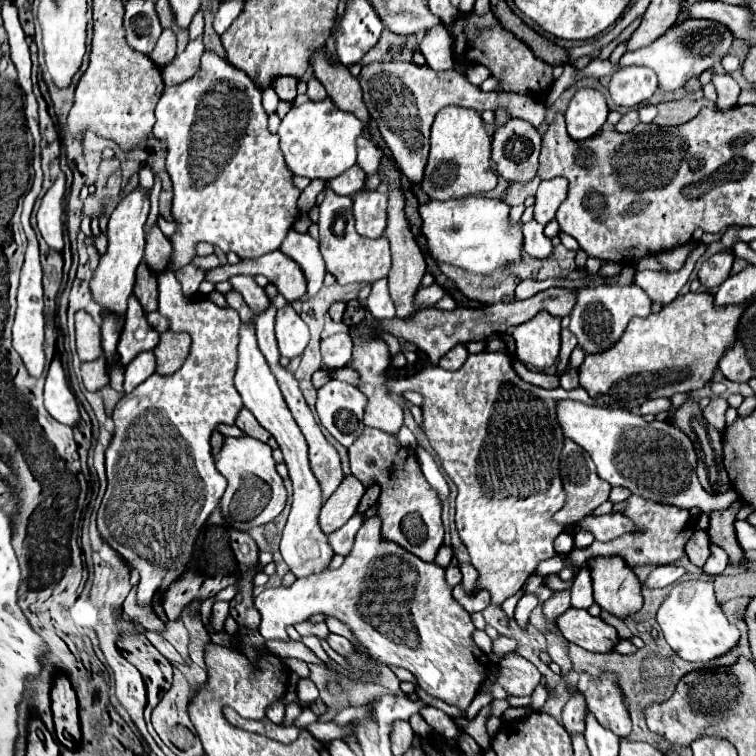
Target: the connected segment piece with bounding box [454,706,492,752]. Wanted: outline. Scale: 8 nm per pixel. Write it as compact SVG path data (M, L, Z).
M484 706L484 708L478 712L478 716L476 716L476 718L472 718L472 720L462 718L462 716L454 718L456 726L458 726L464 734L472 736L484 752L486 752L486 750L490 750L490 742L492 742L492 738L490 738L490 734L488 734L488 730L486 730L486 722L488 722L488 718L492 716L492 710L490 710L490 708L492 708L492 706Z

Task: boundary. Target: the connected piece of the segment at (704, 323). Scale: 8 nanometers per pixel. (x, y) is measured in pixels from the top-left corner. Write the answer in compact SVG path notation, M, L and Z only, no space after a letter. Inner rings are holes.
M688 292L684 296L678 296L660 312L650 314L648 318L632 318L620 342L616 342L616 346L612 346L608 352L586 354L582 366L578 368L580 388L584 388L590 398L602 396L602 406L606 408L620 406L628 410L636 410L644 402L644 398L670 398L676 392L698 390L712 378L722 354L736 340L736 326L740 322L742 312L744 306L714 306L714 298L708 292Z

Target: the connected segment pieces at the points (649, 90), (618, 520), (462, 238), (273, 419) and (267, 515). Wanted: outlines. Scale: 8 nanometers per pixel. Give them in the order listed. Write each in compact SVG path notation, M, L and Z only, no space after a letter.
M626 66L614 72L610 82L610 96L618 106L638 106L646 102L658 88L658 78L652 68Z
M604 514L604 516L598 516L598 518L590 518L586 516L582 522L580 522L582 528L588 528L596 540L600 542L610 542L612 538L620 538L620 534L626 534L626 532L638 532L638 528L632 524L632 520L624 514Z
M468 196L460 200L430 200L418 208L420 218L422 218L422 230L420 234L426 238L426 252L436 260L452 266L460 266L468 272L478 272L478 274L488 274L500 266L512 264L520 260L522 252L522 234L520 226L512 226L508 220L510 206L502 200L492 200L492 198L482 198L482 196Z
M242 324L238 352L240 352L240 358L238 358L238 372L236 372L236 390L240 392L244 406L254 414L258 424L262 428L266 428L274 436L274 440L278 442L280 450L284 454L284 464L288 466L290 480L294 486L292 510L290 510L290 516L288 516L288 522L284 526L282 540L280 540L282 558L288 564L288 568L296 574L296 578L324 572L330 566L334 550L328 544L328 536L320 530L320 524L318 524L318 512L324 504L322 490L320 490L316 476L310 470L310 464L308 464L308 444L306 444L300 428L296 426L296 422L294 422L294 418L292 418L292 414L280 394L276 378L268 370L268 364L258 350L254 324Z
M226 438L222 450L216 456L216 470L228 480L228 488L220 500L220 510L224 520L240 530L248 532L254 526L264 526L272 522L286 506L286 488L276 472L276 462L272 458L272 448L256 438Z

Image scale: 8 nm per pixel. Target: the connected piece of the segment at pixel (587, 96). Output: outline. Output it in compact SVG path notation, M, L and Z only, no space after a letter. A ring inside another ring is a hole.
M582 88L570 100L566 110L566 126L572 140L592 138L606 122L608 106L606 98L592 88Z

